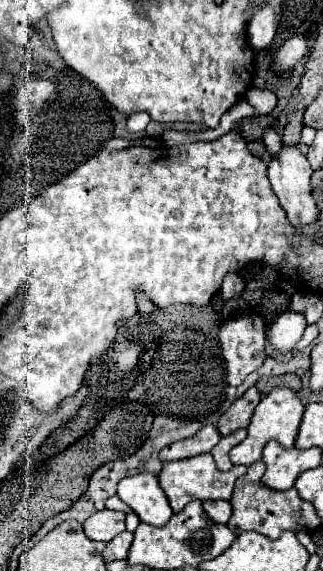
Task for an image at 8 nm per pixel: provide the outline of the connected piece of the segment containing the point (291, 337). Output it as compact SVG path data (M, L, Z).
M287 309L283 311L275 323L271 323L271 343L277 347L277 349L293 349L295 343L301 339L303 331L307 327L307 321L305 321L305 315L299 313L299 311L293 311L293 309Z

